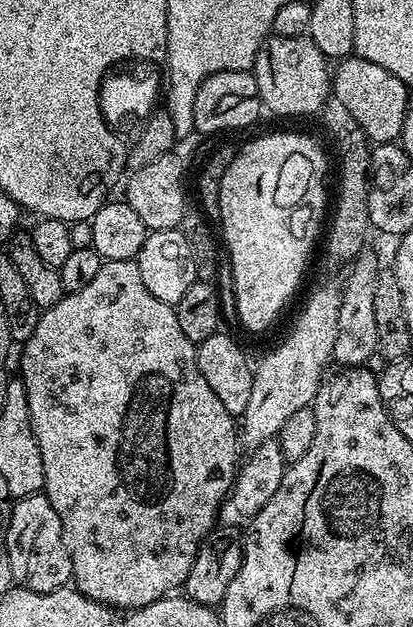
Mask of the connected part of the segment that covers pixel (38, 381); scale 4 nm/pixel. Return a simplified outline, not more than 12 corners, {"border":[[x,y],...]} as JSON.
{"border":[[107,260],[23,342],[72,583],[184,585],[239,428]]}

